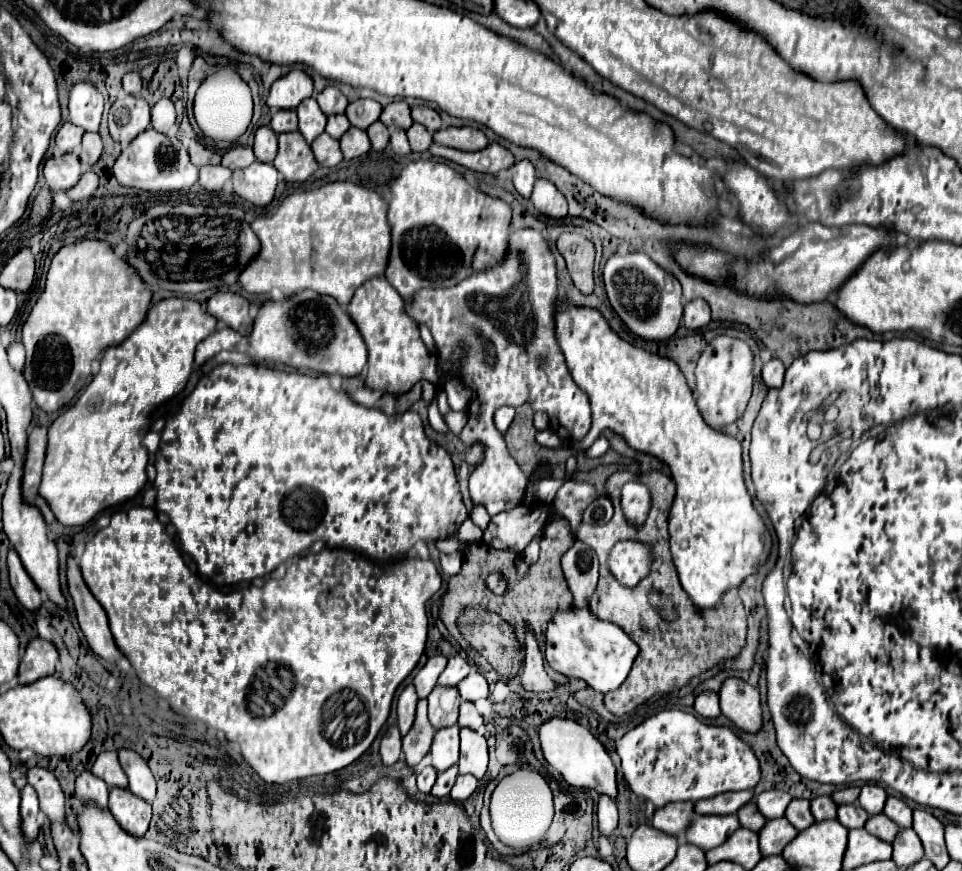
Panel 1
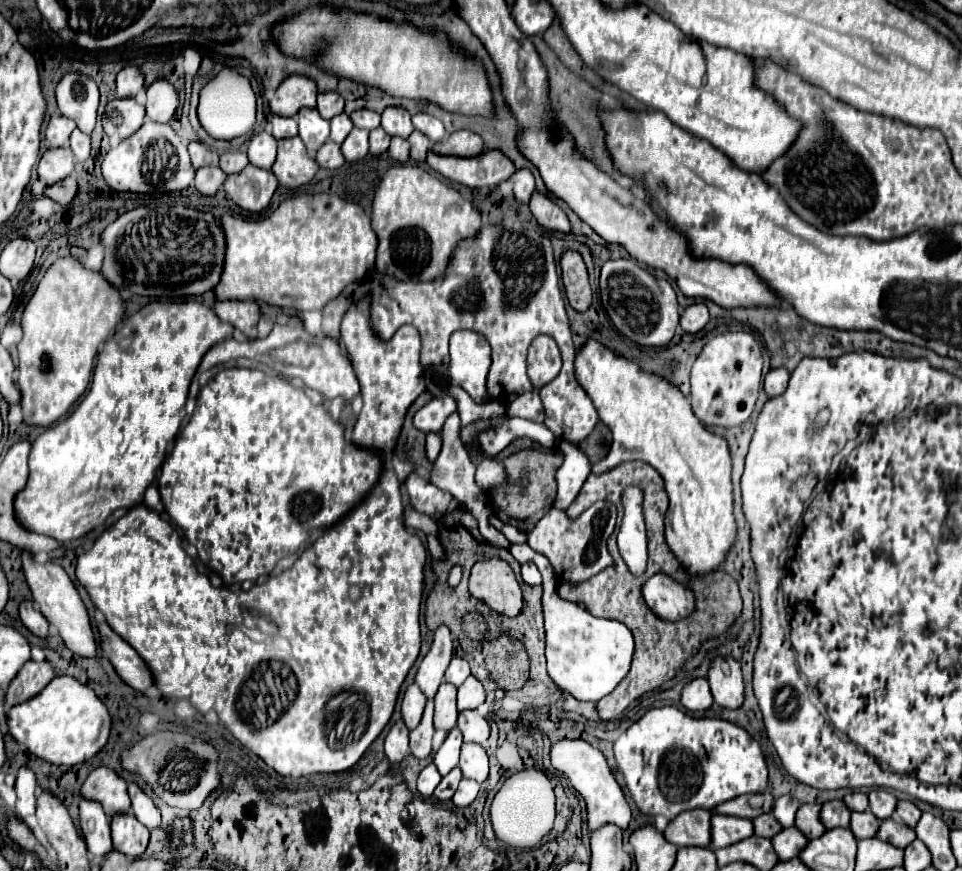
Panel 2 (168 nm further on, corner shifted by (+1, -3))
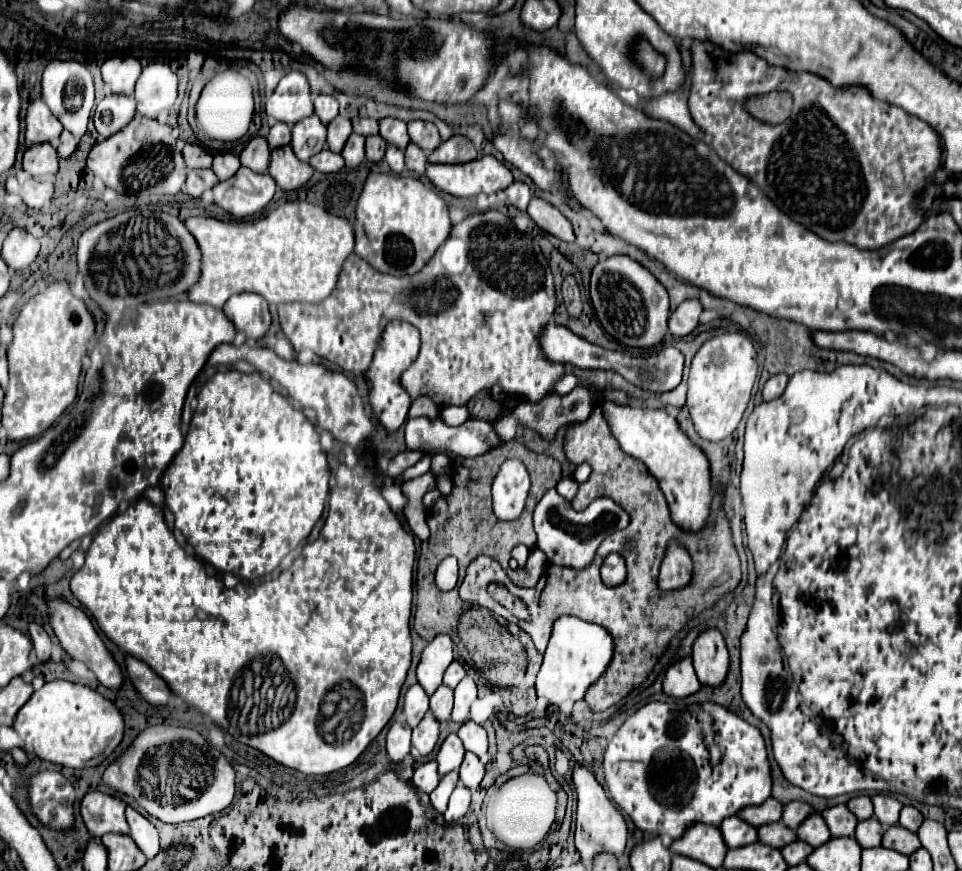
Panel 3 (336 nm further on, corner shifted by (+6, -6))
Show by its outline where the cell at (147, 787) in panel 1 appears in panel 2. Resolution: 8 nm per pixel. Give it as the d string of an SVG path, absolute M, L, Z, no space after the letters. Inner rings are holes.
M136 783L128 785L128 793L130 793L130 799L132 799L132 809L130 811L134 813L134 817L144 827L148 827L150 831L156 829L156 827L160 827L160 811L152 803L152 799Z

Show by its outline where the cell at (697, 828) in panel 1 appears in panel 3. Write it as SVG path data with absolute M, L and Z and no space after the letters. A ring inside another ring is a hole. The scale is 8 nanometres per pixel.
M733 816L733 818L725 818L725 822L721 822L719 826L727 848L739 848L739 846L747 846L753 844L757 840L757 828L741 822L741 818Z

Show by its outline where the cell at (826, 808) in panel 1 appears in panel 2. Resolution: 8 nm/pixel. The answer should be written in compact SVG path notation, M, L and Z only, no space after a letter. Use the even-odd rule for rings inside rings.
M828 801L822 805L822 823L828 829L834 827L850 827L850 809L844 801Z

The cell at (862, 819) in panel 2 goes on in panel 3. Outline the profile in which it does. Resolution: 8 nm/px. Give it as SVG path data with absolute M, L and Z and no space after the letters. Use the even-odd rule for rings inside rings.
M869 818L869 820L861 820L857 824L855 830L855 840L859 842L861 848L873 848L881 844L881 836L883 836L883 826L877 822L877 818Z

